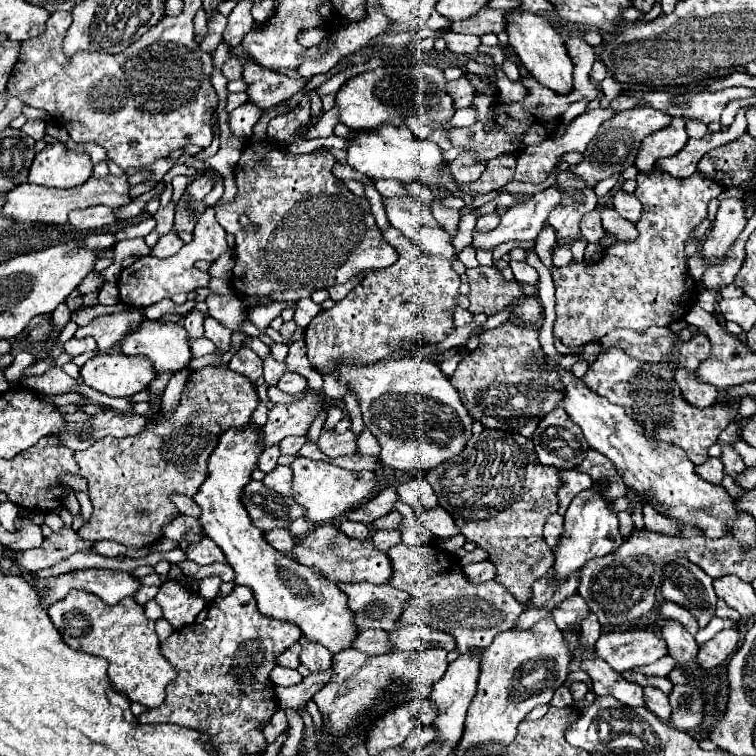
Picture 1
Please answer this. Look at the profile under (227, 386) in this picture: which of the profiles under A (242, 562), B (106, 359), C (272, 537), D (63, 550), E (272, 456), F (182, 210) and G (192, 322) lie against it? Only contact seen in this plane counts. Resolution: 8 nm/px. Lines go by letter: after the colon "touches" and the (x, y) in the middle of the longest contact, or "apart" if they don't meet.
A: touches (213, 451)
B: apart
C: apart
D: touches (84, 538)
E: apart
F: apart
G: apart

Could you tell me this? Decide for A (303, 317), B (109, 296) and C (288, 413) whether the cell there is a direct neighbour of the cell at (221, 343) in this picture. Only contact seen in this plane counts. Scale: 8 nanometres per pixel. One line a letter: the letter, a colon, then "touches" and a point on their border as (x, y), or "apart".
A: apart
B: apart
C: apart

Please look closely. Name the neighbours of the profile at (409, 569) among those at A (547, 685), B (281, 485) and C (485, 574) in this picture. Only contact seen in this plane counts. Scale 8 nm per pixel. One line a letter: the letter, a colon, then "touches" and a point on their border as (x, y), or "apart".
A: touches (496, 636)
B: apart
C: touches (473, 581)

